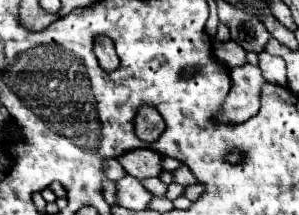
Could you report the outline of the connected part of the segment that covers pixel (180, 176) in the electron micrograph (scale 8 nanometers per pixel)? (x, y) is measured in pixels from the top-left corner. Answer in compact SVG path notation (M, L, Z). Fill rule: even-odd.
M180 166L180 168L174 172L174 182L186 188L186 186L190 186L190 184L196 184L198 180L194 180L194 174L188 170L188 166Z

